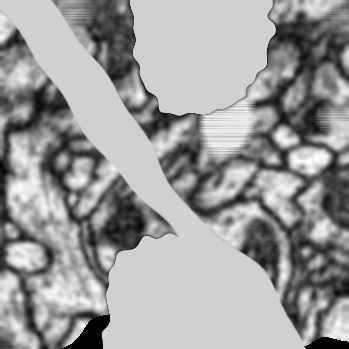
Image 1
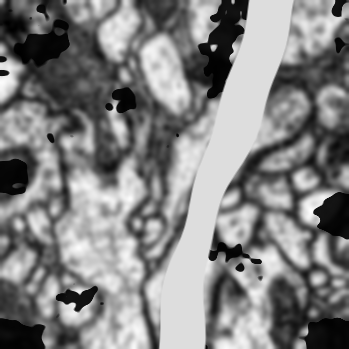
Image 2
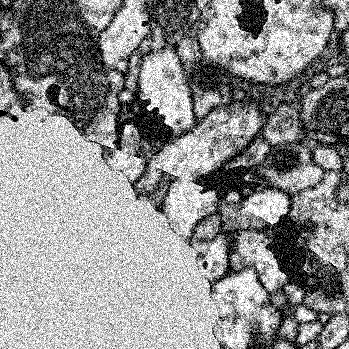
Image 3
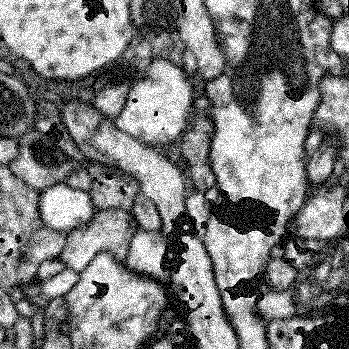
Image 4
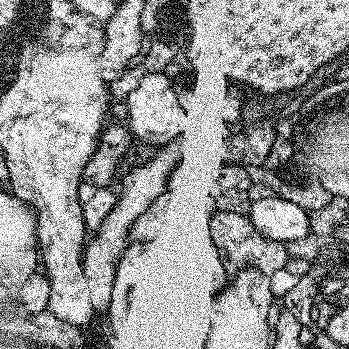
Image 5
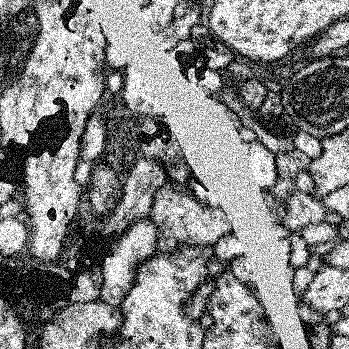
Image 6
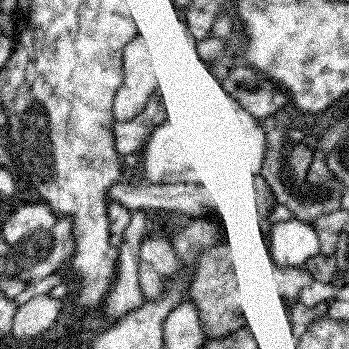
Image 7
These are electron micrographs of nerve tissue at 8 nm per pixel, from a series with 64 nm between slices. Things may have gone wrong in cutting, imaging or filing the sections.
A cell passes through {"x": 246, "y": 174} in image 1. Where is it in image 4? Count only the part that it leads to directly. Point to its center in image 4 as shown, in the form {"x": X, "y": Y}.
{"x": 146, "y": 251}

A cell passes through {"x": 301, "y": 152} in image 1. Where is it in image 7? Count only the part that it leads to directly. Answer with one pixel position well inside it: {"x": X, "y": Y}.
{"x": 290, "y": 245}

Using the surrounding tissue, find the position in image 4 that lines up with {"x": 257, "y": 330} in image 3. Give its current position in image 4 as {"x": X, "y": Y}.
{"x": 79, "y": 314}

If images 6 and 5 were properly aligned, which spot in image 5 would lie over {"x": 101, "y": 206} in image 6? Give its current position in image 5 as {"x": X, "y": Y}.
{"x": 102, "y": 237}

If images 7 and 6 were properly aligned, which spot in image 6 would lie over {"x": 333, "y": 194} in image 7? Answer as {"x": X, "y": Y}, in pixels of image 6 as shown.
{"x": 284, "y": 130}

